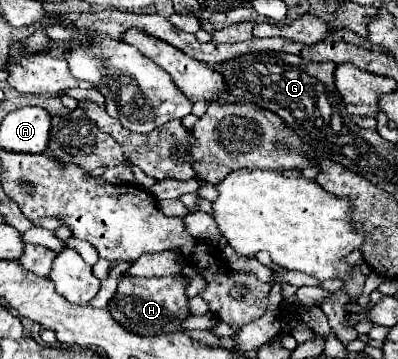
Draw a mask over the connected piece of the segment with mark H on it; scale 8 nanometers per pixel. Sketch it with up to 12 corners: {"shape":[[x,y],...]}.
{"shape":[[121,278],[107,308],[141,336],[183,330],[187,280]]}

